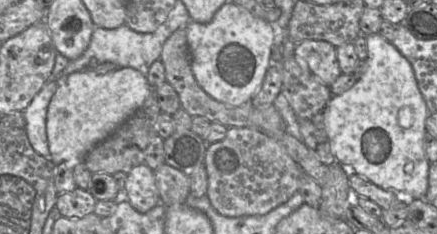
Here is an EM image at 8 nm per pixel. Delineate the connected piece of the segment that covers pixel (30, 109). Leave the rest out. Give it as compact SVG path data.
M48 81L23 111L26 133L32 148L36 153L50 160L46 119L48 106L56 89L57 81Z

